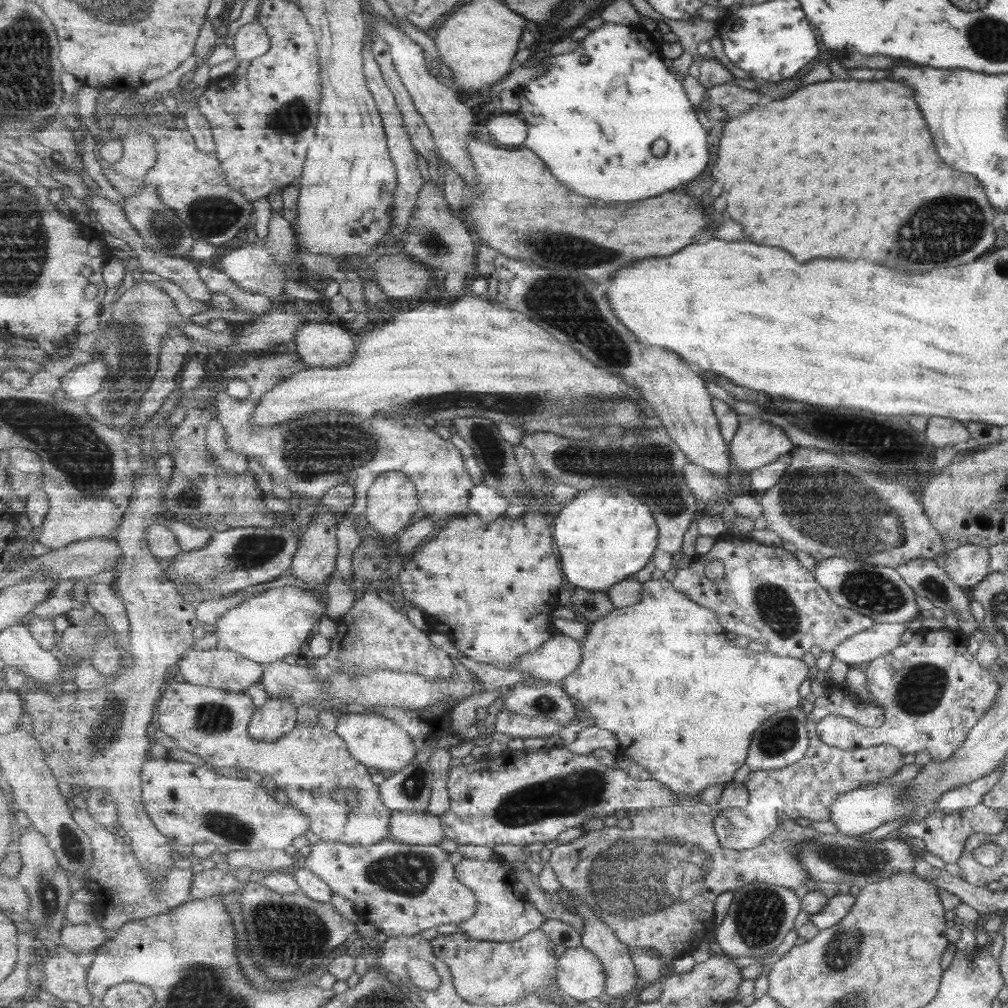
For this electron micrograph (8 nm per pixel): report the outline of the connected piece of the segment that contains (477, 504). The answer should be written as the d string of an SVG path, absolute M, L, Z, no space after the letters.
M480 484L472 491L472 510L488 523L494 522L505 516L510 510L510 502L498 489Z

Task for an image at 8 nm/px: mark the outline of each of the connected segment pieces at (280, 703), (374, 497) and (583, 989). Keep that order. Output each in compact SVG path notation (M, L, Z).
M269 697L257 710L251 725L256 741L280 741L298 726L298 705L290 697Z
M390 471L379 476L379 480L369 492L369 509L363 515L368 529L372 528L377 534L392 538L394 534L405 532L414 518L414 514L421 509L419 490L412 482L411 476L404 471Z
M584 945L568 947L559 958L559 986L581 1002L602 998L607 993L607 980L607 969L603 962Z

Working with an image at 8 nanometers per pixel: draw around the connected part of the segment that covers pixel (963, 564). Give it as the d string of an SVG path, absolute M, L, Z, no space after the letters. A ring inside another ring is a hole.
M969 544L947 551L944 570L959 587L974 587L991 573L989 550Z

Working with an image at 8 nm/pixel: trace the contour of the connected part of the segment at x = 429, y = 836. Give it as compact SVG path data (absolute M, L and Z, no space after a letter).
M392 812L391 838L406 844L439 845L447 833L440 817L420 812Z

